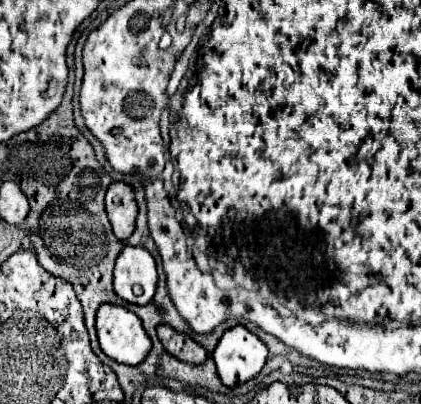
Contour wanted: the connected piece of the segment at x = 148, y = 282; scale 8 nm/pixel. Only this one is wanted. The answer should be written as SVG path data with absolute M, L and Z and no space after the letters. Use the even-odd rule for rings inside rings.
M124 247L114 267L114 291L118 297L126 299L134 305L148 305L156 293L158 273L156 261L144 247ZM142 285L144 293L140 297L134 295L132 287Z

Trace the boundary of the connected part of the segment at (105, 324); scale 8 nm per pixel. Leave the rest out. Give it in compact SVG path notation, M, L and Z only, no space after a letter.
M100 305L96 329L102 351L124 365L142 363L152 347L140 317L120 305Z

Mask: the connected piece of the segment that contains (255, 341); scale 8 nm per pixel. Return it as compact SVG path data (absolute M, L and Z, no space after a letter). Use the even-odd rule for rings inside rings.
M244 325L224 331L214 351L218 375L226 387L246 383L260 373L268 357L266 345Z

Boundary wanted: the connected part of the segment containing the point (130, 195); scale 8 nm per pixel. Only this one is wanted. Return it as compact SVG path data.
M112 181L106 193L106 213L118 239L128 239L136 229L138 205L134 189L126 181Z

